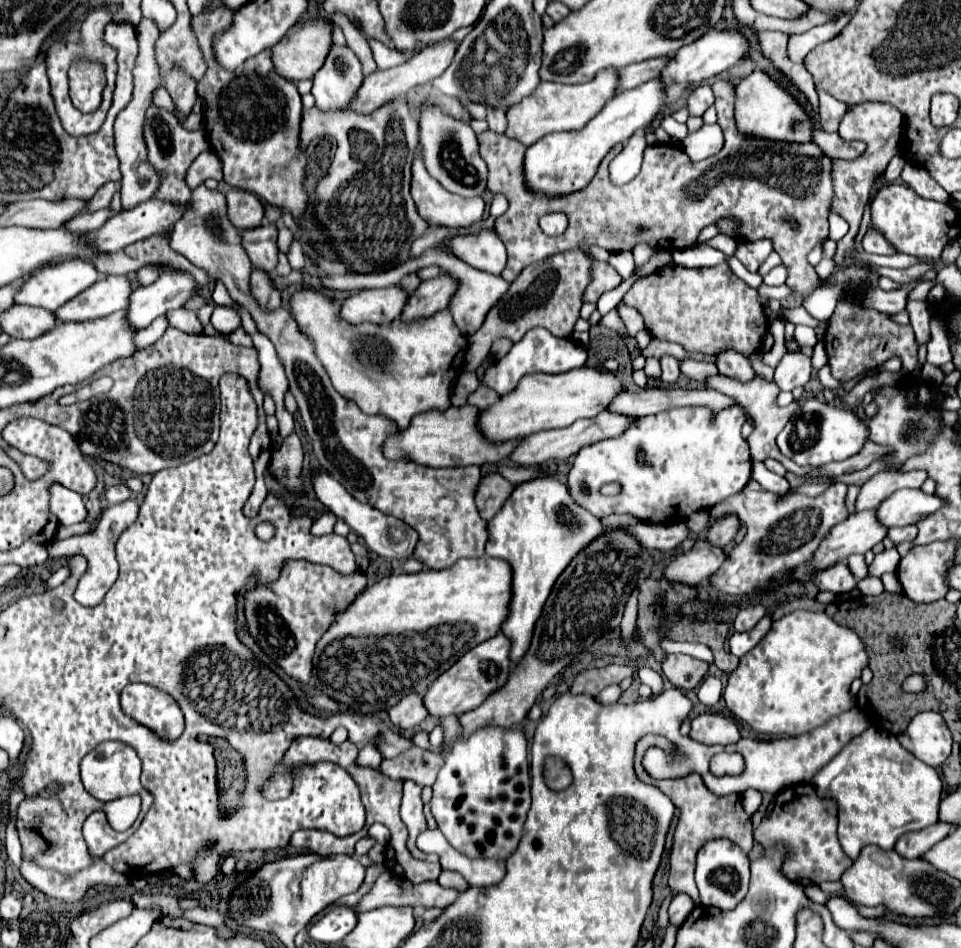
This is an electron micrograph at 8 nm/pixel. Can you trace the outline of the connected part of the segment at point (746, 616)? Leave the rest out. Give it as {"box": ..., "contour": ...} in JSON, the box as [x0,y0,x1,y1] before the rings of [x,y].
{"box":[732,603,766,631],"contour":[[[760,603],[744,607],[738,611],[732,627],[734,627],[734,631],[750,631],[764,615],[766,615],[766,609]]]}

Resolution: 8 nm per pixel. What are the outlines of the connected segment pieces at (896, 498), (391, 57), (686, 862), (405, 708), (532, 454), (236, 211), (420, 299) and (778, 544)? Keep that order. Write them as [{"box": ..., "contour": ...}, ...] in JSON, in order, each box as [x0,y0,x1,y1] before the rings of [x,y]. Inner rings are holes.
[{"box":[876,489,944,529],"contour":[[[898,489],[878,505],[876,519],[888,529],[912,525],[938,511],[942,505],[944,501],[938,495],[926,495],[920,489]]]},{"box":[355,24,409,70],"contour":[[[355,24],[355,27],[358,31],[360,31],[360,33],[362,33],[362,35],[364,35],[364,37],[366,37],[366,40],[372,49],[377,69],[383,70],[392,68],[406,62],[409,59],[406,54],[396,50],[391,50],[380,41],[369,38],[358,24]]]},{"box":[654,773,752,907],"contour":[[[692,773],[688,777],[682,779],[666,779],[666,781],[654,781],[654,785],[666,793],[672,803],[680,809],[680,821],[674,833],[674,851],[670,853],[670,879],[668,885],[674,893],[686,893],[692,897],[694,907],[700,905],[698,899],[698,889],[694,883],[694,865],[696,865],[696,853],[700,851],[700,847],[710,841],[710,839],[718,839],[718,837],[726,837],[732,839],[736,845],[740,845],[744,849],[744,853],[748,853],[752,849],[752,817],[742,809],[740,805],[740,797],[738,795],[728,795],[728,797],[716,797],[712,795],[702,779]]]},{"box":[388,693,428,733],"contour":[[[412,693],[406,699],[402,699],[396,707],[392,707],[388,715],[390,715],[390,723],[398,727],[402,733],[406,733],[412,727],[420,725],[428,717],[428,711],[422,703],[422,695]]]},{"box":[510,411,634,467],"contour":[[[602,411],[594,419],[580,419],[580,421],[576,421],[574,425],[570,425],[566,429],[538,431],[538,433],[518,441],[516,449],[510,453],[510,461],[518,463],[522,467],[528,467],[528,465],[542,465],[548,459],[568,459],[568,457],[576,455],[586,445],[592,445],[592,443],[608,439],[608,437],[618,437],[632,421],[634,421],[632,417],[624,417],[624,415],[616,415],[616,413],[610,413],[610,411]]]},{"box":[226,189,264,229],"contour":[[[232,189],[226,193],[226,205],[228,205],[230,223],[234,223],[234,227],[254,229],[262,223],[264,207],[254,193]]]},{"box":[400,273,458,323],"contour":[[[444,273],[438,275],[436,279],[422,281],[420,287],[406,301],[406,307],[400,315],[400,321],[412,323],[412,321],[430,317],[440,309],[446,309],[450,297],[456,291],[456,285],[458,283],[450,275],[444,275]]]},{"box":[706,483,848,595],"contour":[[[834,483],[820,497],[806,495],[786,495],[778,499],[768,491],[744,489],[730,499],[714,505],[710,511],[720,511],[718,515],[734,513],[742,523],[746,523],[746,537],[726,553],[726,559],[706,583],[722,593],[730,595],[750,595],[756,587],[766,587],[772,577],[790,573],[794,567],[806,563],[818,549],[822,537],[840,521],[848,517],[846,509],[848,485]]]}]

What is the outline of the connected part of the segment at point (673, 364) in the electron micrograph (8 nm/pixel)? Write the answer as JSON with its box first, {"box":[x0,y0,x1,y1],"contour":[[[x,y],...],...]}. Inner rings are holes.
{"box":[660,355,680,383],"contour":[[[664,355],[660,359],[662,363],[662,383],[676,383],[678,377],[680,377],[680,369],[678,369],[678,359],[670,357],[670,355]]]}

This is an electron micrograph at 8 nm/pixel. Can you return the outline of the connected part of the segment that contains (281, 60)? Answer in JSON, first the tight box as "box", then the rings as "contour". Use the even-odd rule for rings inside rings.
{"box":[272,17,332,83],"contour":[[[310,17],[310,19],[302,21],[302,25],[300,25],[300,29],[296,33],[294,33],[294,27],[292,27],[286,33],[286,37],[272,47],[274,69],[278,71],[278,75],[290,79],[292,83],[312,79],[314,73],[322,67],[322,63],[324,63],[324,59],[326,59],[326,55],[330,51],[330,45],[332,45],[332,29],[330,29],[328,21]]]}

